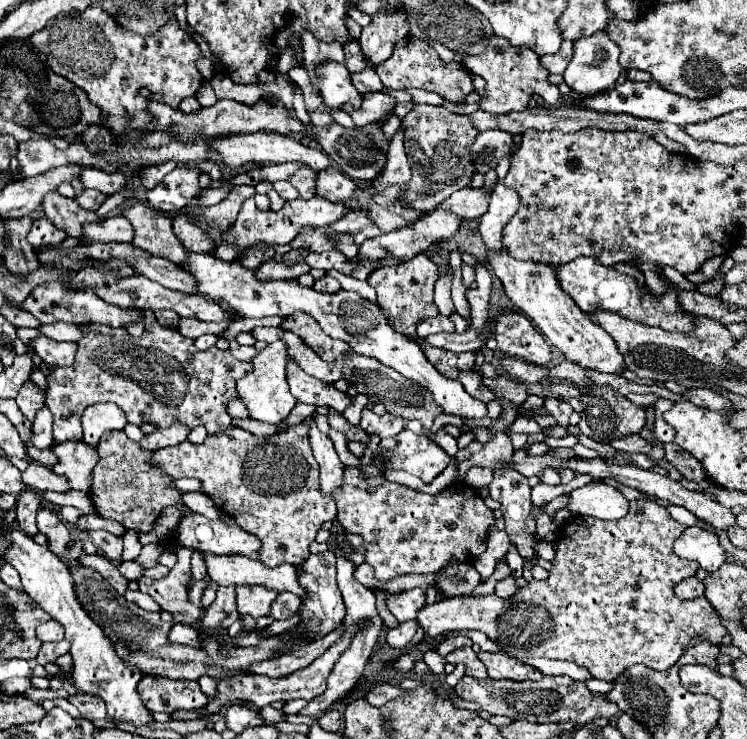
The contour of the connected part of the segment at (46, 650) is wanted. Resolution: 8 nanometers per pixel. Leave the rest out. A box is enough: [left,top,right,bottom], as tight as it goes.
[37,639,69,665]

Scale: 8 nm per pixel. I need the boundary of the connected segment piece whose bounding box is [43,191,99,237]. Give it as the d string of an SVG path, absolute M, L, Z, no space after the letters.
M57 191L43 197L43 211L47 219L71 237L81 237L81 225L85 221L99 221L99 215L83 209L75 199L69 199Z

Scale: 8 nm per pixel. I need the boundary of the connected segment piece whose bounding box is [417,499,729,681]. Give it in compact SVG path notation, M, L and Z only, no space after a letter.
M647 499L631 501L629 513L617 521L573 517L561 527L559 539L555 543L555 559L551 561L553 567L549 569L549 577L545 581L531 579L509 599L501 599L493 593L441 599L433 605L423 607L417 615L417 621L421 627L425 627L427 637L463 629L477 629L515 659L545 657L571 661L579 667L585 667L591 677L603 681L615 681L621 671L635 663L643 663L657 671L667 671L677 663L693 635L701 635L707 641L719 645L721 639L729 633L721 623L717 611L705 597L683 601L673 593L677 581L693 575L699 569L697 561L677 557L669 549L673 547L675 539L681 537L683 529L685 525L677 523L665 507Z

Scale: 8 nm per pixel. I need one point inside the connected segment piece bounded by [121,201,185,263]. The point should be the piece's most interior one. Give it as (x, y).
(153, 232)

